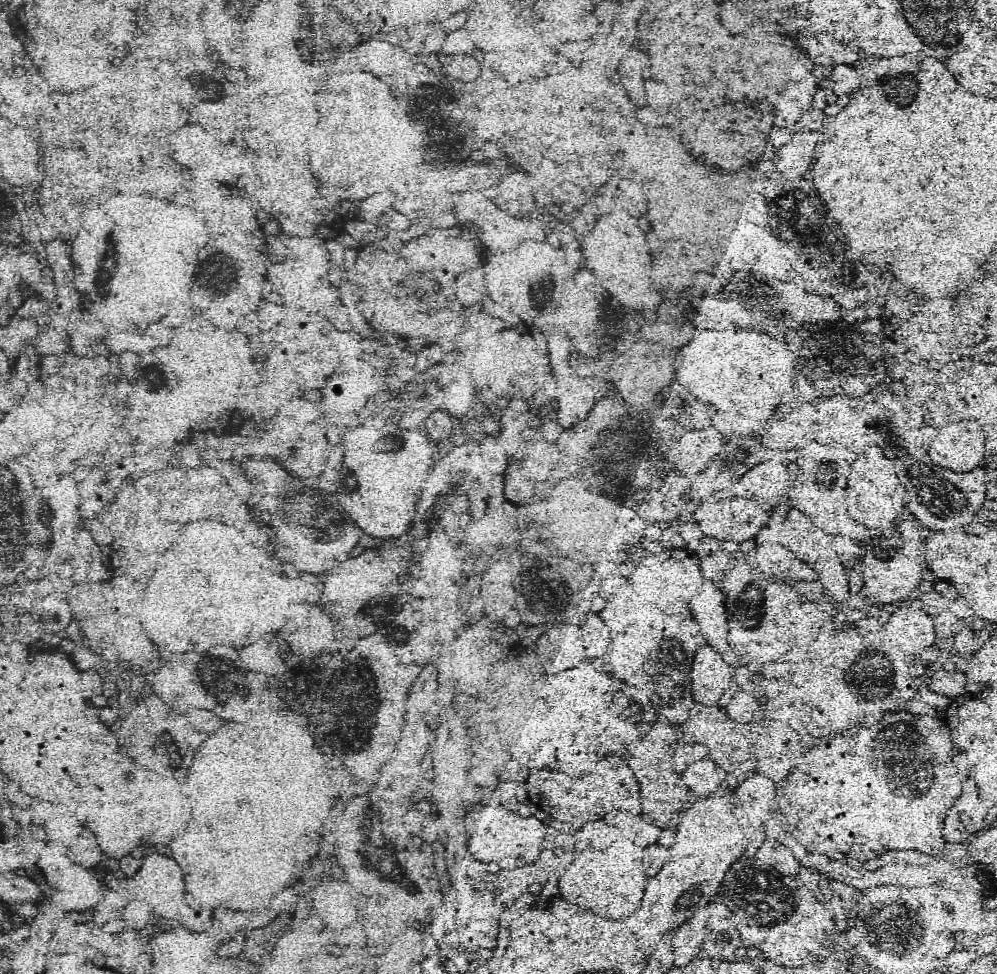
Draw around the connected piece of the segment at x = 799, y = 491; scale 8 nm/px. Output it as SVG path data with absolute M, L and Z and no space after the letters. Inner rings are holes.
M811 442L799 452L797 466L801 472L793 480L793 486L789 486L787 496L791 500L797 500L797 506L827 538L839 536L849 540L863 540L867 534L867 528L855 522L845 508L845 484L849 476L849 464L833 448Z

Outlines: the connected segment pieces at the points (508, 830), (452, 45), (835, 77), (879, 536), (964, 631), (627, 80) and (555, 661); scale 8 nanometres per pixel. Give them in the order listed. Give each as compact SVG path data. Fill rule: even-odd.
M485 804L473 806L465 824L469 832L469 852L473 854L473 858L481 862L497 862L501 868L521 868L525 864L535 862L549 830L549 826L535 816L523 818L503 806L491 808Z
M455 30L455 32L447 34L441 50L443 50L443 54L455 54L455 52L473 52L475 48L469 40L467 30Z
M837 64L833 68L829 88L837 96L851 96L853 90L857 88L857 72L855 72L855 68L849 66L849 64Z
M895 522L887 528L879 528L867 538L861 562L861 578L865 590L877 604L899 604L919 586L921 566L917 562L917 552L921 548L923 542L919 540L915 522Z
M961 628L957 634L955 634L955 640L953 640L953 646L959 654L973 654L977 650L977 644L975 644L975 636L969 628Z
M629 48L629 54L625 54L619 72L623 76L623 86L633 98L635 106L647 106L645 102L645 80L643 80L643 62L641 62L641 52L637 48Z
M551 626L539 640L539 656L547 674L561 674L585 662L585 646L579 626Z

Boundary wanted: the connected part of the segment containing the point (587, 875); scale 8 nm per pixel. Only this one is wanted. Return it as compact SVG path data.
M631 840L611 842L605 850L583 850L577 860L561 876L561 896L581 908L593 910L601 916L623 920L633 914L643 900L647 888L647 874L643 870L645 850Z

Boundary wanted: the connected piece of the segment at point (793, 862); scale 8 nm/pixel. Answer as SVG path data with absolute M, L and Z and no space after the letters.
M765 838L761 842L761 848L757 852L757 858L765 866L771 866L777 872L781 872L785 876L791 876L791 878L795 878L795 874L797 874L797 870L801 866L797 862L797 858L793 856L793 852L787 846L783 846L781 842L777 842L777 838Z

